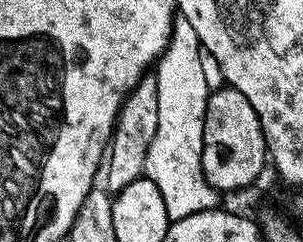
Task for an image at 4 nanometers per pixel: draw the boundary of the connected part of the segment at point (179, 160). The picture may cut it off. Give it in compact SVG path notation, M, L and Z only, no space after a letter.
M173 17L168 47L154 66L158 84L158 132L154 132L144 165L144 174L156 185L158 192L162 192L166 212L172 222L194 212L215 210L221 205L221 195L208 184L202 168L204 113L210 93L203 61L198 32L194 32L190 20Z

